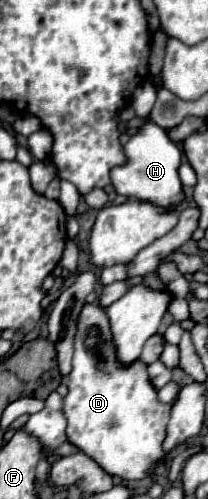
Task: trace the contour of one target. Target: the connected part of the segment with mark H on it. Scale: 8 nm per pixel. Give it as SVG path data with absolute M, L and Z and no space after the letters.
M146 122L140 128L140 134L132 136L130 142L124 146L124 152L128 156L128 164L118 166L110 172L112 184L118 194L138 200L150 200L158 206L176 206L184 200L182 182L176 172L180 166L180 148L166 136L164 128Z

